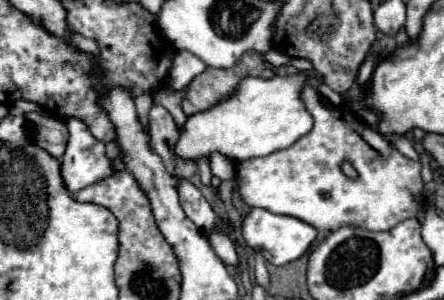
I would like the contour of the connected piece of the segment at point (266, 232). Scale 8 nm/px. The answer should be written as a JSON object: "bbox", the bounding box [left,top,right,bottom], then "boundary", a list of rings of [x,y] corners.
{"bbox":[242,208,318,266],"boundary":[[[252,208],[252,212],[244,218],[242,224],[242,234],[248,246],[252,246],[254,250],[262,250],[264,258],[274,264],[274,266],[284,266],[288,262],[294,262],[298,258],[302,258],[308,248],[312,246],[312,242],[318,236],[318,230],[298,218],[292,216],[280,216],[274,212],[268,212],[264,208]]]}

